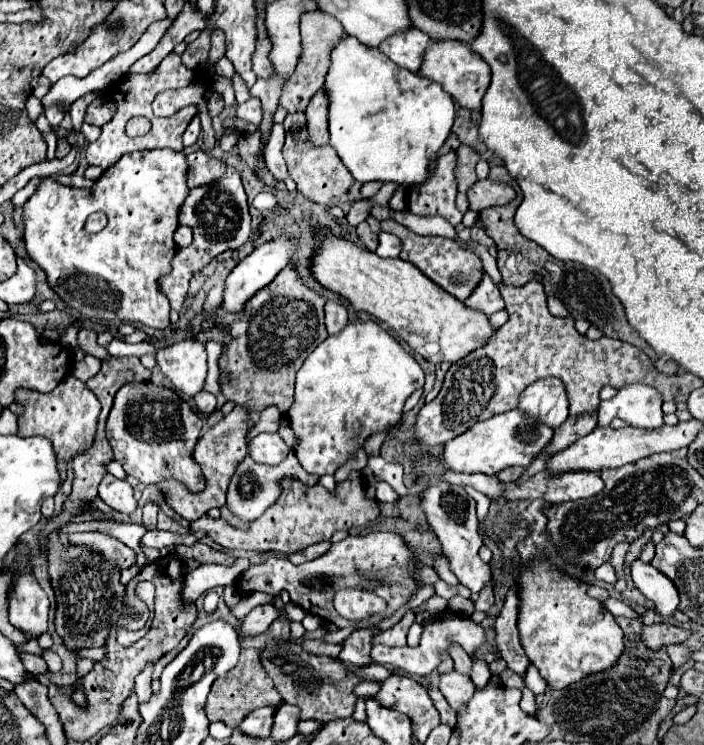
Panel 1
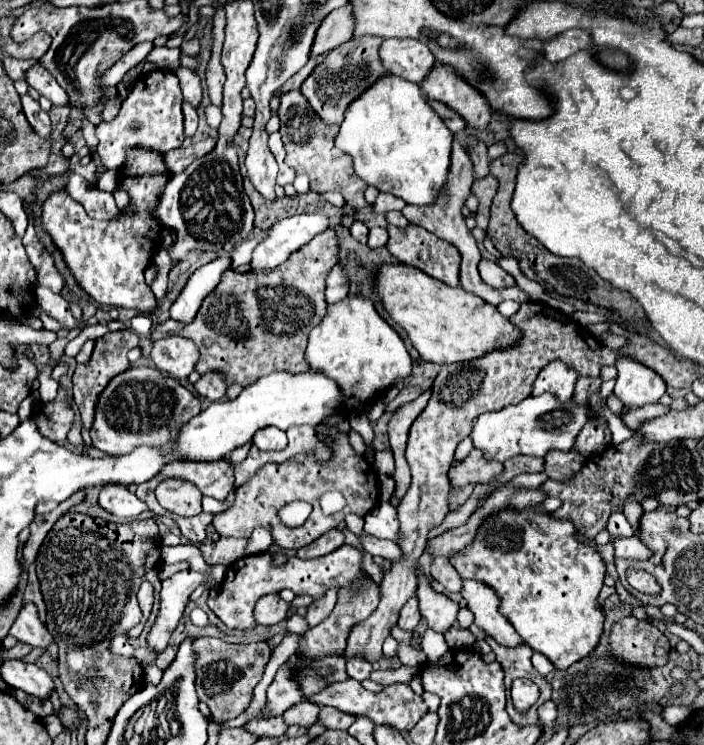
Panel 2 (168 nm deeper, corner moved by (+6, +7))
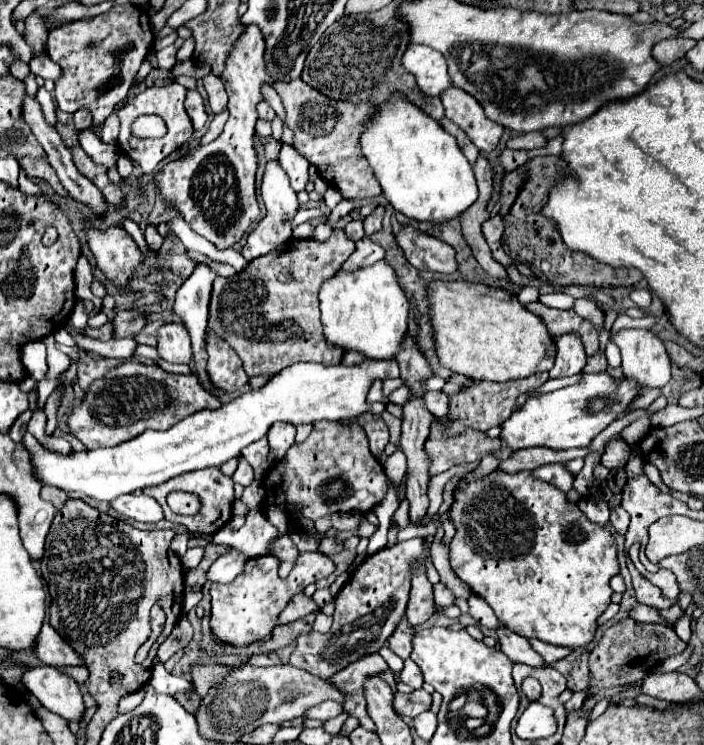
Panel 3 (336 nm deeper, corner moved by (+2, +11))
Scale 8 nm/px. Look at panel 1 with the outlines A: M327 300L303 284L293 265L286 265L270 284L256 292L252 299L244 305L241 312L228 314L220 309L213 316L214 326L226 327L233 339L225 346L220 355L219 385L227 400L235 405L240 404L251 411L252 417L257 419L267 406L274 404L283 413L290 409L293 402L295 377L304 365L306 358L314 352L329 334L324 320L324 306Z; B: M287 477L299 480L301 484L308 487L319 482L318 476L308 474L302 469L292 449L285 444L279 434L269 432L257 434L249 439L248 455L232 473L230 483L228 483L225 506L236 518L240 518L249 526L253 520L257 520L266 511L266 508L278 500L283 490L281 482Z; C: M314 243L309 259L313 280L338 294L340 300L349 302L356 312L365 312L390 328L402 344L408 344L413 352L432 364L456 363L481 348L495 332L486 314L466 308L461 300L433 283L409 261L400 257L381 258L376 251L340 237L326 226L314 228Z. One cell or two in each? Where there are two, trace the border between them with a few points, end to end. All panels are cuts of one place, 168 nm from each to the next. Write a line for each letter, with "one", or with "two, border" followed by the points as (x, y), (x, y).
A: one
B: two, border (291, 450), (276, 465), (256, 462), (249, 454)
C: one

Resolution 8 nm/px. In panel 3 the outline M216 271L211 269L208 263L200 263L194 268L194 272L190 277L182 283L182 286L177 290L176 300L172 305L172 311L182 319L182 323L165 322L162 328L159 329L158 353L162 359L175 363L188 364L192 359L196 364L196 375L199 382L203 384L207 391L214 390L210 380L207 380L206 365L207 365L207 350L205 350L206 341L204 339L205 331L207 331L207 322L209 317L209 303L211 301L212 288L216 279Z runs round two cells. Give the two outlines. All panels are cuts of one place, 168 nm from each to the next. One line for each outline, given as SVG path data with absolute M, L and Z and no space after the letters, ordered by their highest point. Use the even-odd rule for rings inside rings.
M200 263L194 268L194 272L190 274L190 277L182 283L182 286L177 290L176 300L172 305L172 311L182 319L182 323L188 334L191 337L192 352L194 355L194 363L196 364L196 375L199 378L199 382L203 384L207 391L214 390L210 380L207 380L206 365L207 365L207 350L205 350L206 341L204 339L205 331L207 331L207 322L209 317L209 303L211 301L212 288L214 280L216 279L216 271L211 269L208 263Z
M165 322L159 329L157 342L155 347L160 357L171 364L188 364L194 358L191 337L183 323Z

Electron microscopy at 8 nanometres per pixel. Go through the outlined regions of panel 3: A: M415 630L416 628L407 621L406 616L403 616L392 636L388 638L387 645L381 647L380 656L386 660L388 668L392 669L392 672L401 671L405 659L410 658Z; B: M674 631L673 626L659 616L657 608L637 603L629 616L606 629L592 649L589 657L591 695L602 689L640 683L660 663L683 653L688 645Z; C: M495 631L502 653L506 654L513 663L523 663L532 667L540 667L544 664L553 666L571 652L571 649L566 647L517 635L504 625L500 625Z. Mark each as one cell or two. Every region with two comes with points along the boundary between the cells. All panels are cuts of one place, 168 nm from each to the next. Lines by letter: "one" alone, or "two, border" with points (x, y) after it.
A: two, border (387, 643), (395, 652), (404, 660)
B: two, border (628, 616), (639, 621), (662, 622), (669, 625)
C: two, border (529, 639), (529, 644), (545, 663)

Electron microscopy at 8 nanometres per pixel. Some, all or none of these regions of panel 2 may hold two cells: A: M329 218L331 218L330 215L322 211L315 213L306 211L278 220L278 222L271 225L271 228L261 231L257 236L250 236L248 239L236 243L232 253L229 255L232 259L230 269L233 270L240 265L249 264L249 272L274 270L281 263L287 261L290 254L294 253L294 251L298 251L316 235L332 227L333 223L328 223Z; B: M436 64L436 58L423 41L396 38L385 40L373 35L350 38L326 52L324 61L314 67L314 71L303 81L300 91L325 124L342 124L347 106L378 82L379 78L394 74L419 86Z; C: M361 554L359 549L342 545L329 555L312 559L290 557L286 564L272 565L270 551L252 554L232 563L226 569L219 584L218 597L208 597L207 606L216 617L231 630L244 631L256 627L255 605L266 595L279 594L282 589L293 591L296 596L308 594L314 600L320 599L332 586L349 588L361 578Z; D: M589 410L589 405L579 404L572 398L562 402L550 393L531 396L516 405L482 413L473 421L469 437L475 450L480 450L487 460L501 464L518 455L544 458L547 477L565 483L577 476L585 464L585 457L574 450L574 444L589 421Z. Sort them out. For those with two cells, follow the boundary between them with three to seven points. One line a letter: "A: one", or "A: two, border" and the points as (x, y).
A: two, border (268, 229), (268, 235), (251, 253), (249, 263)
B: two, border (384, 39), (379, 47), (378, 55), (387, 73)
C: one
D: two, border (573, 449), (565, 451), (554, 449), (542, 457)

